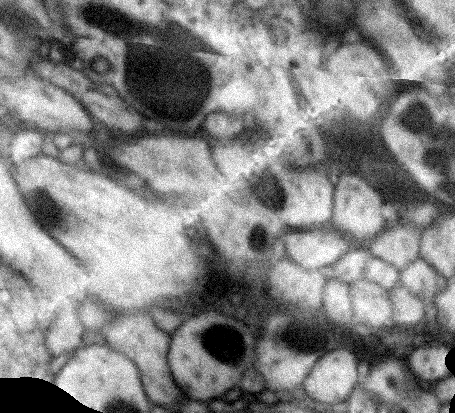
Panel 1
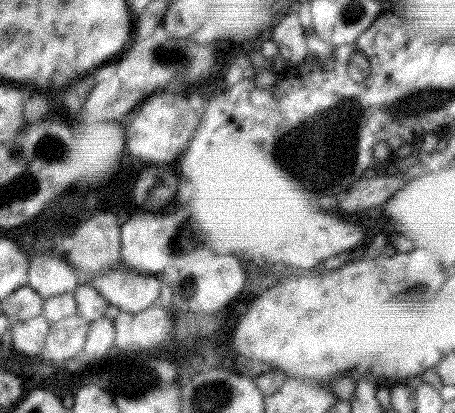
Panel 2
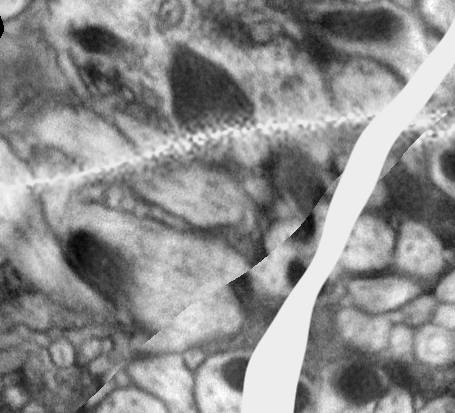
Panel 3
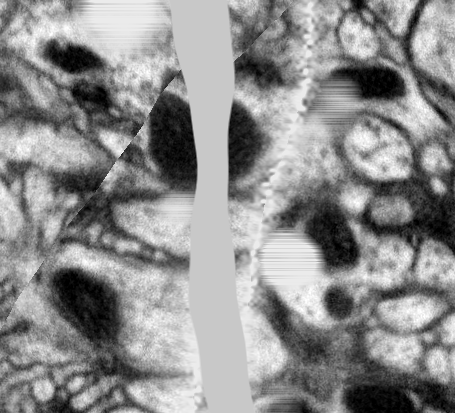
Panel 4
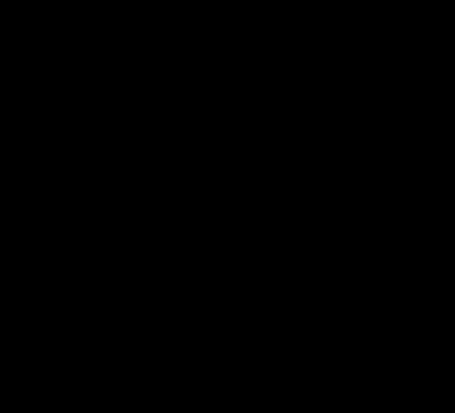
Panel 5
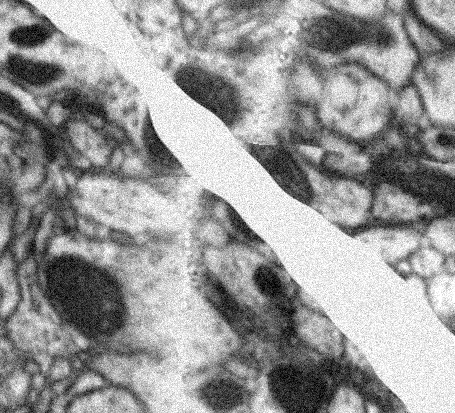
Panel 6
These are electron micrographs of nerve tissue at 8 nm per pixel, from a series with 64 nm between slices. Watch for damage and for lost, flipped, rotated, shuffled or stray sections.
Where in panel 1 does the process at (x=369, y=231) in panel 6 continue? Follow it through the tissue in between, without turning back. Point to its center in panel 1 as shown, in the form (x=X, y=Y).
(x=306, y=251)

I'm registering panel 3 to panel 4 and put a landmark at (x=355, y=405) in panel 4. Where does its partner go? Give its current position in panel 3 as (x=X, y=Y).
(x=336, y=385)

